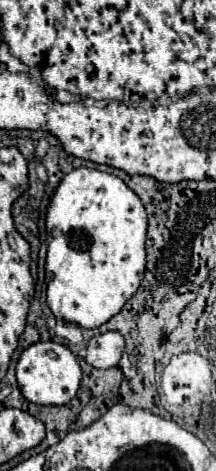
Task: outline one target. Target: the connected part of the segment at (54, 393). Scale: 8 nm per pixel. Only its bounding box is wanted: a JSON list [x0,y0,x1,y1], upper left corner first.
[16,341,82,405]

